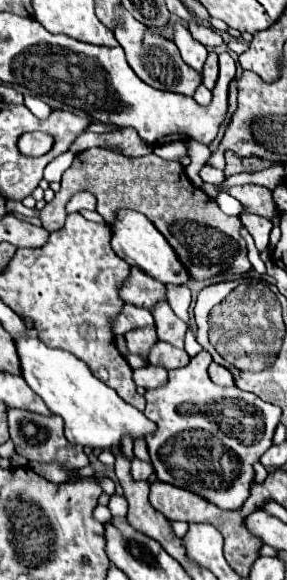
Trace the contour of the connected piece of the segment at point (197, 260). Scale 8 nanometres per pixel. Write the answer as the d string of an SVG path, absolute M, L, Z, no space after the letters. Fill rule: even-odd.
M91 148L77 154L71 168L63 174L61 190L39 212L39 220L47 232L63 228L67 200L81 190L95 194L97 212L105 222L111 222L121 208L145 214L177 252L177 258L181 258L181 264L189 270L191 280L207 280L219 274L239 276L251 270L247 244L241 236L241 222L237 216L223 214L215 198L209 198L201 188L191 184L179 162L169 162L155 154L125 158L123 154L105 148Z

